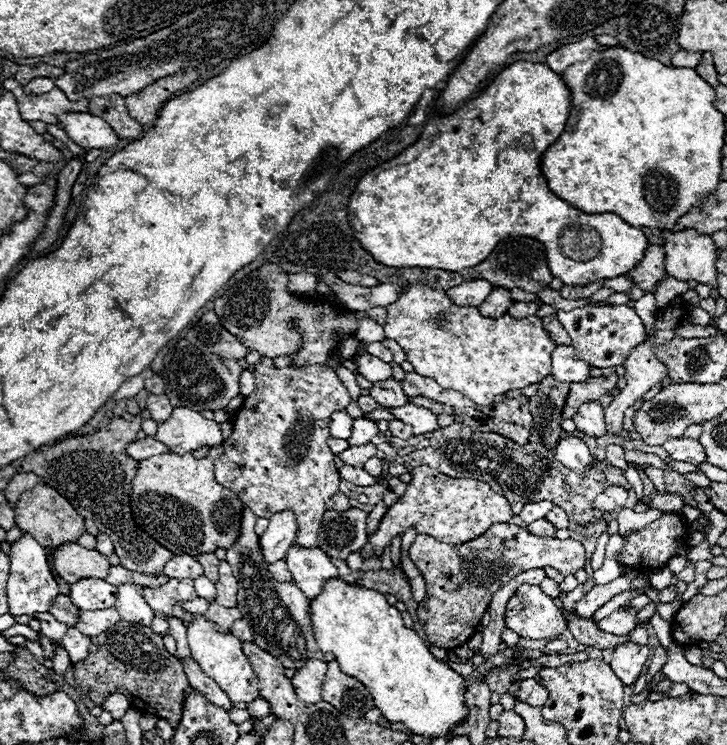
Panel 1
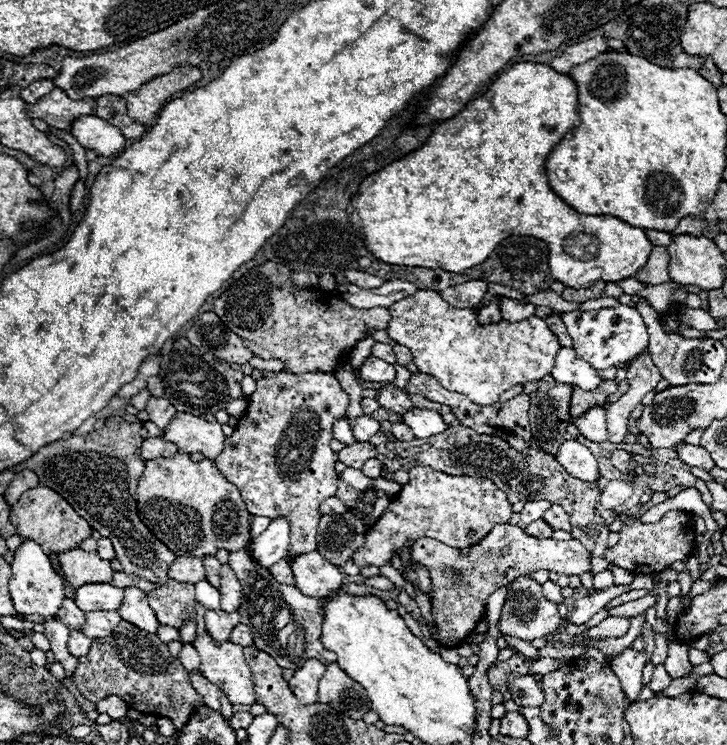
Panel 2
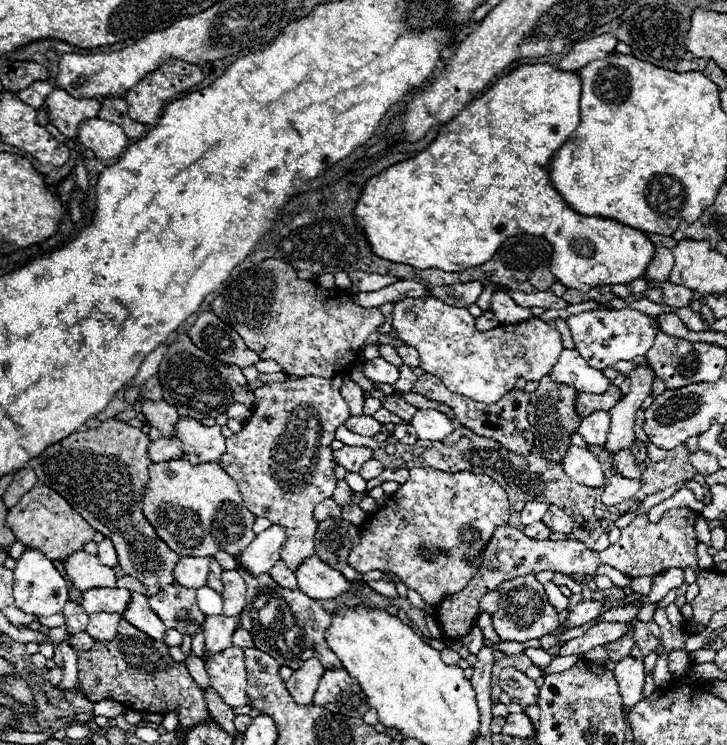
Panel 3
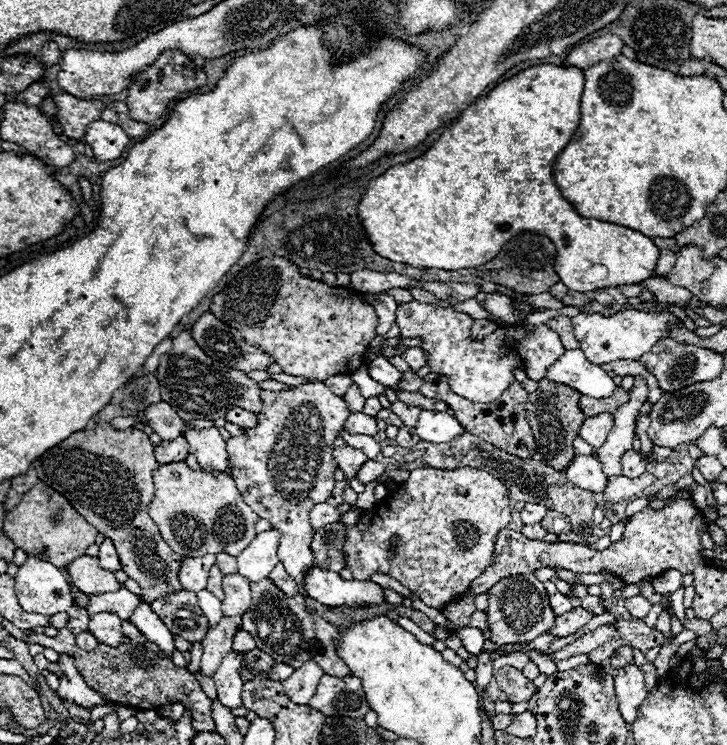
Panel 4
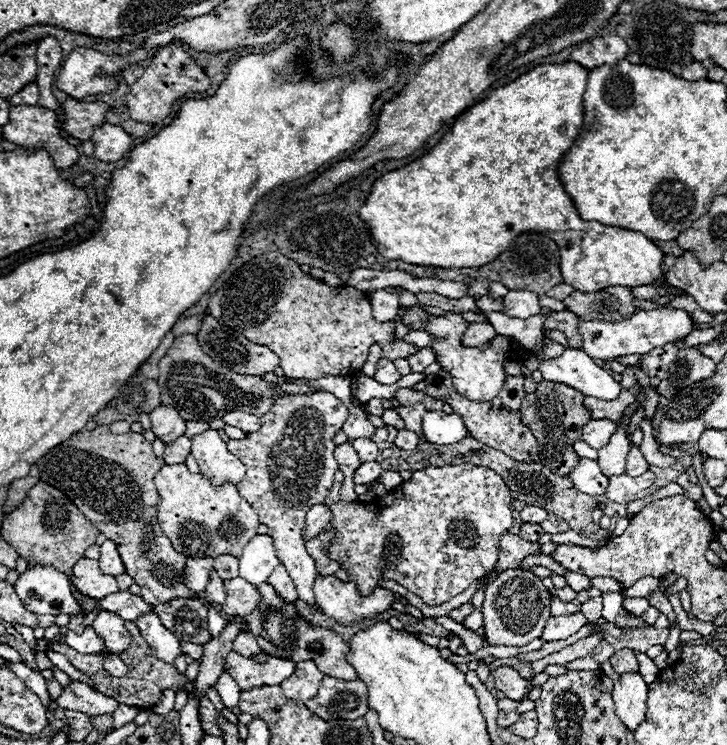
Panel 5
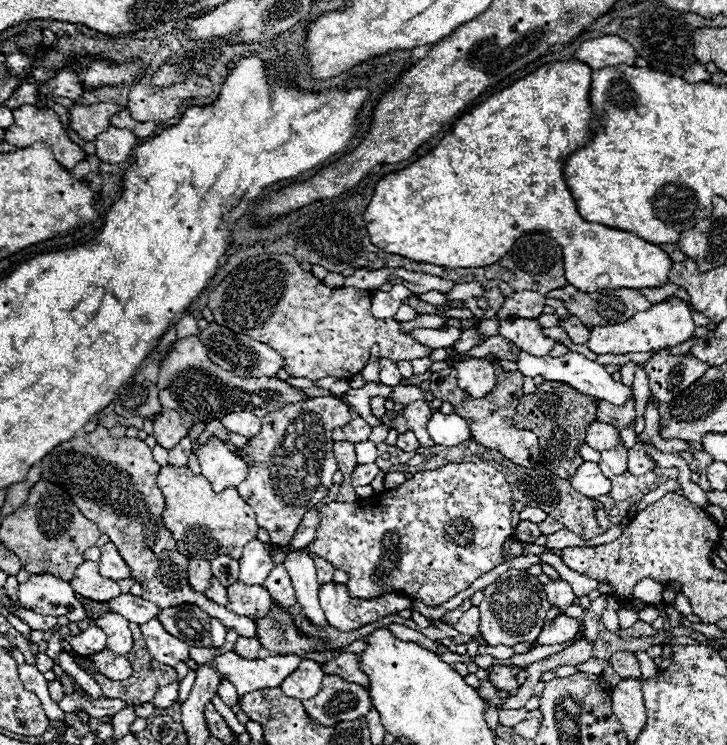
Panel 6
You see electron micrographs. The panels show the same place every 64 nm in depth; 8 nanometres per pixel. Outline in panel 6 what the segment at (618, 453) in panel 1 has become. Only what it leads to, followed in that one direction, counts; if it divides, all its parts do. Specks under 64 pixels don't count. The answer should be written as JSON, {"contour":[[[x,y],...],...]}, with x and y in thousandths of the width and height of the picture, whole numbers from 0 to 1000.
{"contour":[[[875,593],[867,604],[864,604],[864,634],[869,634],[872,639],[883,639],[894,631],[902,628],[902,620],[889,609],[889,601],[883,593]]]}

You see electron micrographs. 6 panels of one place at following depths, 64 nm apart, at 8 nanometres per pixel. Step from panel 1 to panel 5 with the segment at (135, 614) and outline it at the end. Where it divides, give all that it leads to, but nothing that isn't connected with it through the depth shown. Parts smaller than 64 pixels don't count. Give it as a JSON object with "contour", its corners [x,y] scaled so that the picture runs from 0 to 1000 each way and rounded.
{"contour":[[[215,824],[193,827],[193,832],[187,832],[187,840],[193,843],[193,851],[198,854],[204,867],[209,870],[209,878],[217,886],[239,891],[239,886],[245,881],[250,881],[248,859],[226,843],[226,838],[220,835],[220,830]]]}

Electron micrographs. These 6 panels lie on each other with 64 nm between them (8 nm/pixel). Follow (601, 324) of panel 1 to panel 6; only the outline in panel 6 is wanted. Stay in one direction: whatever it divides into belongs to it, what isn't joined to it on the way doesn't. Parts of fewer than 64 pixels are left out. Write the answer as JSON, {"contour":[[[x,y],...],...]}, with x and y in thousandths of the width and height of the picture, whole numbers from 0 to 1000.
{"contour":[[[924,397],[913,403],[913,413],[894,413],[886,419],[878,419],[861,432],[836,436],[817,438],[814,451],[809,456],[809,467],[817,475],[867,475],[867,472],[897,472],[908,467],[927,467],[946,454],[955,451],[955,432],[949,424],[946,408],[941,408],[935,400]]]}

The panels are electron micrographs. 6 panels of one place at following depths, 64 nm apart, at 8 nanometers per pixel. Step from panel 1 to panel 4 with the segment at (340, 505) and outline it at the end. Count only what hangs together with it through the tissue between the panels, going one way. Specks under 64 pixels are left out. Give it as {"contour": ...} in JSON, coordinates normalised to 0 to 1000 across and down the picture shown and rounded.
{"contour":[[[443,674],[443,677],[435,677],[429,685],[426,685],[426,703],[429,703],[429,711],[440,711],[446,703],[457,703],[457,701],[465,701],[468,698],[468,690],[459,679],[454,679],[451,674]]]}

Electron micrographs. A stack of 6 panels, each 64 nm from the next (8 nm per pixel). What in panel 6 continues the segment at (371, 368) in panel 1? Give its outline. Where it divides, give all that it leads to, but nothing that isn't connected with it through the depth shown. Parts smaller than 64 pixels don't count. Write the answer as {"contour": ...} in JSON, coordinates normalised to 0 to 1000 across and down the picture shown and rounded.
{"contour":[[[525,481],[523,483],[523,513],[531,518],[545,518],[545,515],[550,515],[550,510],[553,510],[553,505],[550,505],[545,486]]]}

